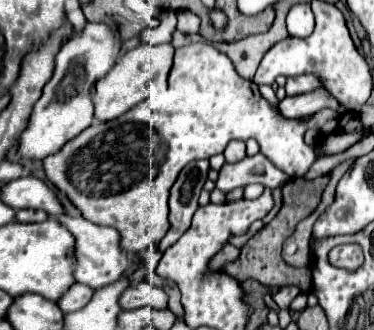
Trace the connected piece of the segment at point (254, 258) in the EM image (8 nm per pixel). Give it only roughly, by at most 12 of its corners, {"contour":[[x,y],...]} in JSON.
{"contour":[[328,176],[292,178],[282,208],[224,272],[308,292],[310,270],[280,256],[282,242],[314,212]]}

